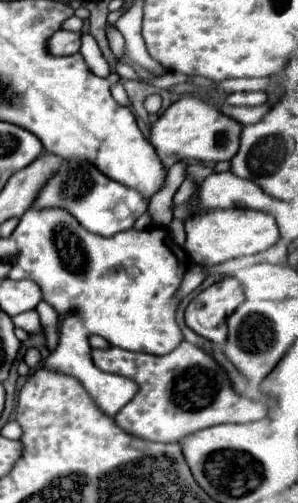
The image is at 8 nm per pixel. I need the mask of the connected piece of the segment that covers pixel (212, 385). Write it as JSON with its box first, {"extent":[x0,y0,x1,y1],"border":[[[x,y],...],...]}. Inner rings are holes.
{"extent":[92,340,266,442],"border":[[[186,340],[164,356],[132,352],[118,346],[108,346],[106,350],[94,348],[92,360],[96,368],[126,376],[138,384],[136,396],[114,420],[124,432],[142,440],[180,442],[184,436],[216,424],[254,422],[266,416],[264,404],[238,396],[232,390],[226,372],[204,350]]]}

